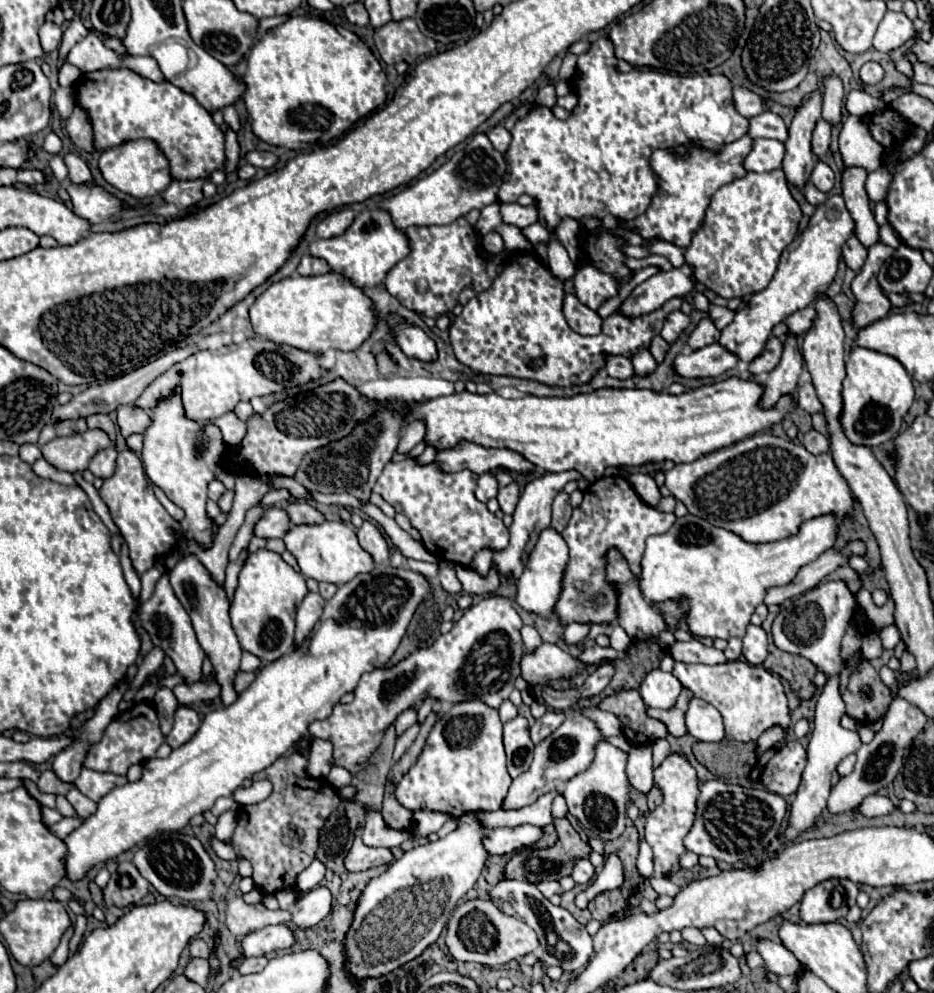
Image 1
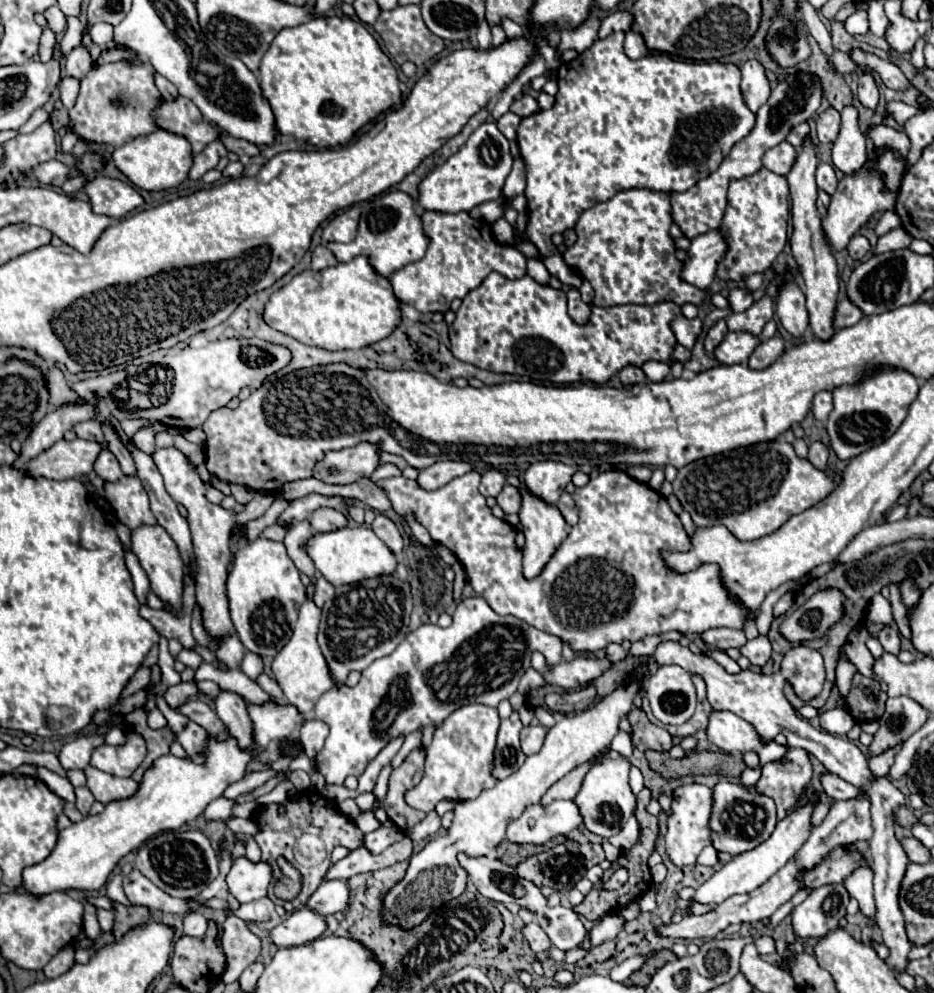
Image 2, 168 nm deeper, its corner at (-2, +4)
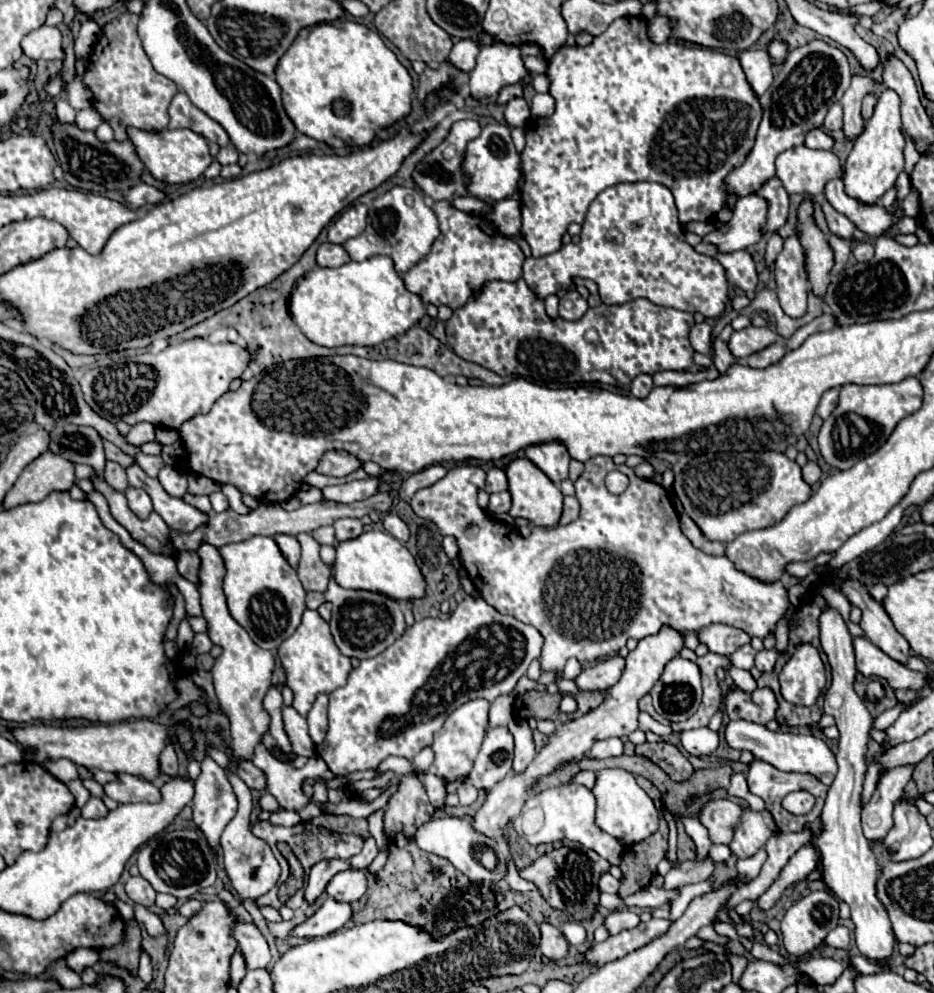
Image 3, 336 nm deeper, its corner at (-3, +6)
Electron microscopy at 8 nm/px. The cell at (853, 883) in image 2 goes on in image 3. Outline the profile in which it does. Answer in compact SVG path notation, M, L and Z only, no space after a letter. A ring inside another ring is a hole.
M826 606L820 614L820 642L822 650L828 656L828 662L832 666L832 686L826 692L824 698L824 712L834 716L836 726L840 730L838 738L838 774L828 790L826 804L822 808L822 828L818 834L818 848L822 852L822 876L820 880L826 884L826 888L840 900L844 900L850 906L854 932L856 932L856 946L872 962L884 962L892 958L894 952L894 932L890 926L888 912L884 910L882 902L876 898L876 874L878 864L876 856L868 844L868 840L862 834L860 826L860 790L864 784L864 770L866 770L866 748L870 740L870 732L874 730L874 718L870 716L864 702L854 692L854 648L852 648L852 636L848 632L848 626L838 610Z

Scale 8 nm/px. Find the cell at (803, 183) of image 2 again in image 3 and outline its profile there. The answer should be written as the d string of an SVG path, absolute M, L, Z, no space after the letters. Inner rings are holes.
M810 202L800 204L798 232L800 232L802 246L806 250L806 270L808 270L808 278L812 284L812 292L824 296L824 292L830 284L828 274L834 264L834 254L832 254L832 248L828 246L824 234L820 232L820 228L814 222Z

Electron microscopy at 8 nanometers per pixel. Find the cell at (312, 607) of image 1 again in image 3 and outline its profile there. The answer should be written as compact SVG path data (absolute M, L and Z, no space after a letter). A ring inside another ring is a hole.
M316 610L304 612L302 624L296 628L296 632L290 638L282 642L282 646L278 648L278 656L286 670L286 686L290 686L294 692L292 706L300 712L300 716L308 714L308 710L312 708L312 702L316 700L316 694L320 692L330 694L332 690L344 686L352 670L350 658L344 658L344 654L336 650L336 644L332 642L330 626Z

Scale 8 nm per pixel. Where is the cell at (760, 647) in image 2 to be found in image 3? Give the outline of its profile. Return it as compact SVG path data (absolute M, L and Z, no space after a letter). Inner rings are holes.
M762 650L756 654L756 668L760 672L772 672L776 666L776 658L778 658L776 650Z

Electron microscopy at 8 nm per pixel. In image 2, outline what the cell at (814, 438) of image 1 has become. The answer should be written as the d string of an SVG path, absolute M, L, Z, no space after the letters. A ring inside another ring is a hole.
M815 440L815 442L811 442L811 446L809 446L809 456L807 456L817 468L823 468L825 464L827 464L827 458L829 458L829 448L823 444L823 442L819 442L819 440Z

